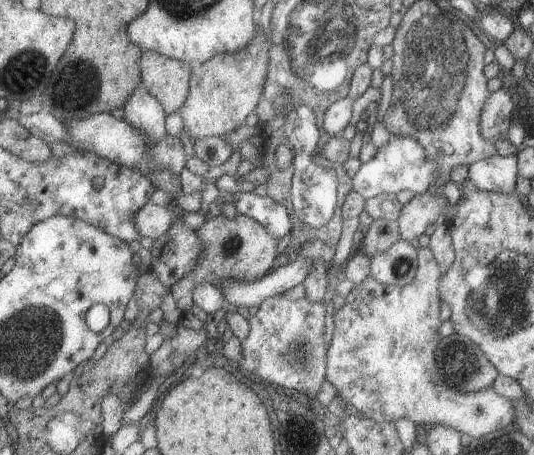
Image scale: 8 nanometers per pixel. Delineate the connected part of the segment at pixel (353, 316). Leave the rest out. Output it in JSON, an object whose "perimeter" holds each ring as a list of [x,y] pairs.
{"perimeter":[[[425,247],[417,248],[417,269],[407,285],[382,285],[370,275],[358,284],[353,284],[343,297],[342,306],[332,313],[333,333],[327,345],[325,380],[364,418],[379,423],[407,418],[425,431],[432,425],[442,425],[456,429],[461,435],[467,434],[471,439],[480,438],[512,424],[513,410],[511,402],[496,394],[491,386],[484,390],[464,392],[443,381],[434,354],[442,338],[438,335],[441,324],[438,317],[441,303],[438,286],[440,275],[432,252]]]}

